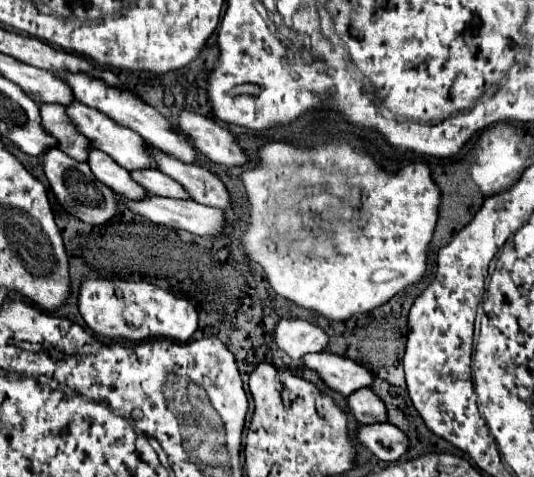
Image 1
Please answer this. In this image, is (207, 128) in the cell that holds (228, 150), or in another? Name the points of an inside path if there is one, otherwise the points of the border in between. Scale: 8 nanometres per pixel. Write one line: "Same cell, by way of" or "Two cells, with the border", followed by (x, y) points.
Same cell, by way of (218, 150)

